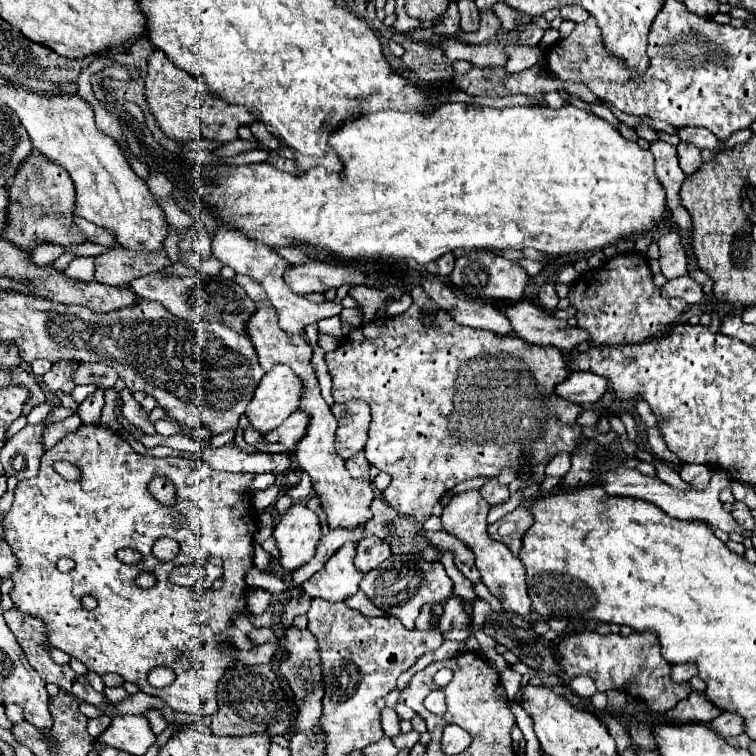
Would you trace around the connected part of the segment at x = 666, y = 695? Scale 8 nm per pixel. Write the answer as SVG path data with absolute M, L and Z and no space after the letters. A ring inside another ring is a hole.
M650 630L632 632L628 636L620 636L620 634L600 636L594 632L572 634L556 644L556 654L570 678L590 676L600 692L614 688L624 690L634 698L646 700L648 708L654 714L664 714L672 710L682 698L686 698L692 692L692 686L688 682L674 684L674 680L670 678L672 666L662 658L658 636L652 634Z

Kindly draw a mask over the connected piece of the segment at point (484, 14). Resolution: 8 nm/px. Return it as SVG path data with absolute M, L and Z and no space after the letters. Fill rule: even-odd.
M482 10L480 12L480 28L478 28L478 36L480 36L480 40L484 42L484 40L490 40L494 34L496 34L496 30L500 28L500 20L498 20L498 16L494 14L494 12L490 12L490 10Z

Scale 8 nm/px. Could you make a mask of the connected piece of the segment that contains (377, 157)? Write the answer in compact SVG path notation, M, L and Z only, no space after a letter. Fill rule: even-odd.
M442 104L436 112L428 116L418 114L402 114L396 110L366 114L356 120L346 122L338 132L330 138L332 148L344 160L344 174L326 174L324 168L312 168L302 176L294 176L282 172L270 164L248 164L234 166L232 176L220 178L216 186L210 188L210 196L204 198L206 204L214 206L214 214L226 222L236 226L242 234L252 240L264 242L268 246L292 246L294 242L302 242L310 248L324 248L342 258L414 258L416 262L432 262L446 252L456 248L472 250L472 248L536 248L544 254L580 254L590 250L600 250L604 246L616 244L622 238L630 238L634 234L654 232L664 226L668 220L666 192L660 180L654 174L654 156L650 150L642 150L636 142L630 142L620 136L620 132L610 126L606 120L594 116L592 112L578 110L574 106L564 106L560 110L552 108L530 108L530 106L514 106L514 108L488 108L476 104Z

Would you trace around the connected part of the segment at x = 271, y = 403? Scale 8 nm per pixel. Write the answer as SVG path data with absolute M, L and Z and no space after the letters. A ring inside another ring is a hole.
M278 364L262 376L254 398L246 408L246 416L258 432L268 434L300 408L302 394L302 380L294 370Z

